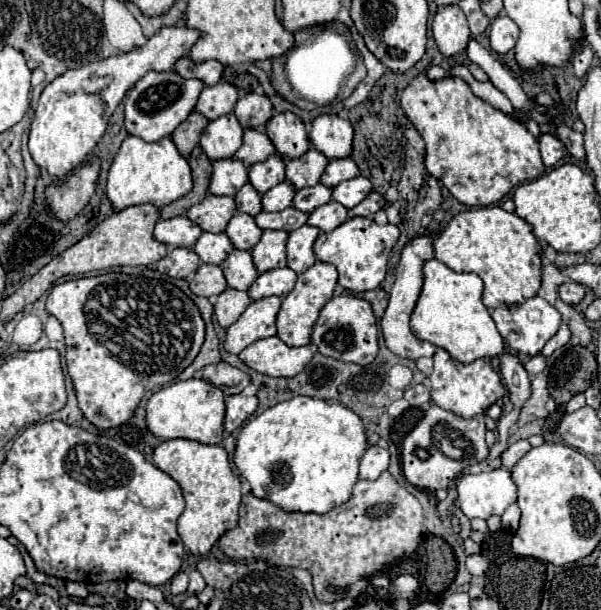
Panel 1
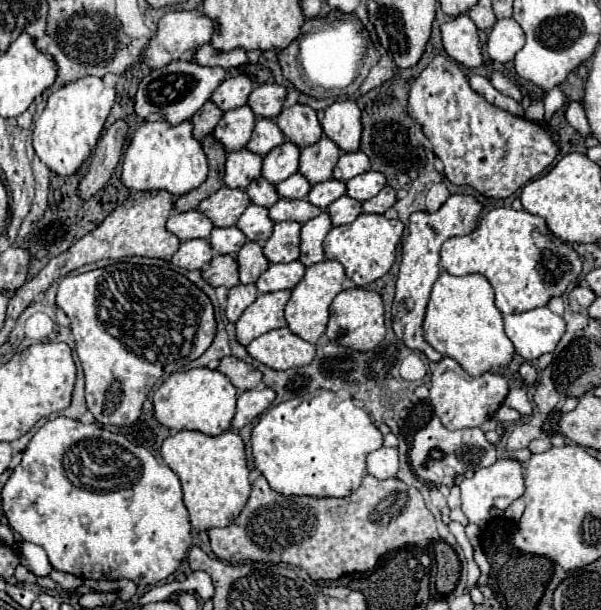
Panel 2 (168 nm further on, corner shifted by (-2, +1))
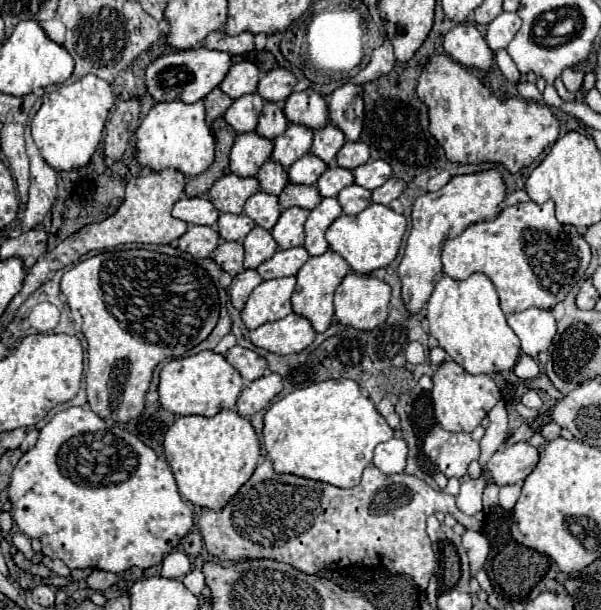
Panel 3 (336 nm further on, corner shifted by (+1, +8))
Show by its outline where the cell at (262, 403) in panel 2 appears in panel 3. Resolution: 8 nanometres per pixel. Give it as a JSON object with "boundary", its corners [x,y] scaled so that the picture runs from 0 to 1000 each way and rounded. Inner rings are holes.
{"boundary":[[[443,613],[423,626],[413,626],[403,639],[393,672],[399,682],[416,685],[419,679],[443,669],[469,639],[469,616],[466,613]]]}

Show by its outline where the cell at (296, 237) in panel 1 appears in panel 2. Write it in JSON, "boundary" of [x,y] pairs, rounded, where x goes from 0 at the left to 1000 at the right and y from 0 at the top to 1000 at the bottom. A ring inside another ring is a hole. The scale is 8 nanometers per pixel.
{"boundary":[[[534,349],[531,356],[504,366],[501,372],[501,418],[498,418],[498,428],[507,434],[507,438],[517,438],[531,428],[541,425],[537,418],[537,392],[541,385],[547,382],[551,375],[551,359],[544,349]]]}

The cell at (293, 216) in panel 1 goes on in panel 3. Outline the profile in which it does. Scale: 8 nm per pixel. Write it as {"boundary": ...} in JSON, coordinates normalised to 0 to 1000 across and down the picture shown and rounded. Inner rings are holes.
{"boundary":[[[479,302],[463,325],[466,325],[469,341],[499,338],[499,341],[509,341],[509,344],[526,341],[536,328],[536,321],[532,321],[532,315],[522,302],[516,302],[516,305],[509,305],[509,302]]]}

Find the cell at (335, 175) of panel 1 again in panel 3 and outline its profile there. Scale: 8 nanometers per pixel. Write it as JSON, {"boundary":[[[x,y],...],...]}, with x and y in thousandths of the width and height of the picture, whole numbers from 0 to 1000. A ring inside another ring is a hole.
{"boundary":[[[599,230],[576,233],[559,256],[559,269],[569,275],[579,275],[579,279],[589,279],[589,275],[609,269],[612,262],[616,262],[616,243]]]}

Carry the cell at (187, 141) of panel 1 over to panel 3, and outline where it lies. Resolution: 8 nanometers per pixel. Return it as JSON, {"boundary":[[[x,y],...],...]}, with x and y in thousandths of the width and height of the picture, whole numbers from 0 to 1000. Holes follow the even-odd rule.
{"boundary":[[[356,144],[343,161],[339,161],[339,170],[343,170],[343,197],[346,200],[356,200],[363,190],[369,190],[383,170],[386,170],[386,161],[376,157],[366,144]]]}

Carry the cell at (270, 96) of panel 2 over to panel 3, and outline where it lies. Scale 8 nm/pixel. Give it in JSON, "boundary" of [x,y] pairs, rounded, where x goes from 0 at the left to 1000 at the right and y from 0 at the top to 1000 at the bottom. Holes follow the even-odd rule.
{"boundary":[[[456,111],[449,118],[443,118],[433,134],[429,134],[429,154],[439,164],[453,164],[453,167],[469,167],[483,157],[486,144],[493,138],[493,125],[486,115],[479,111]]]}

